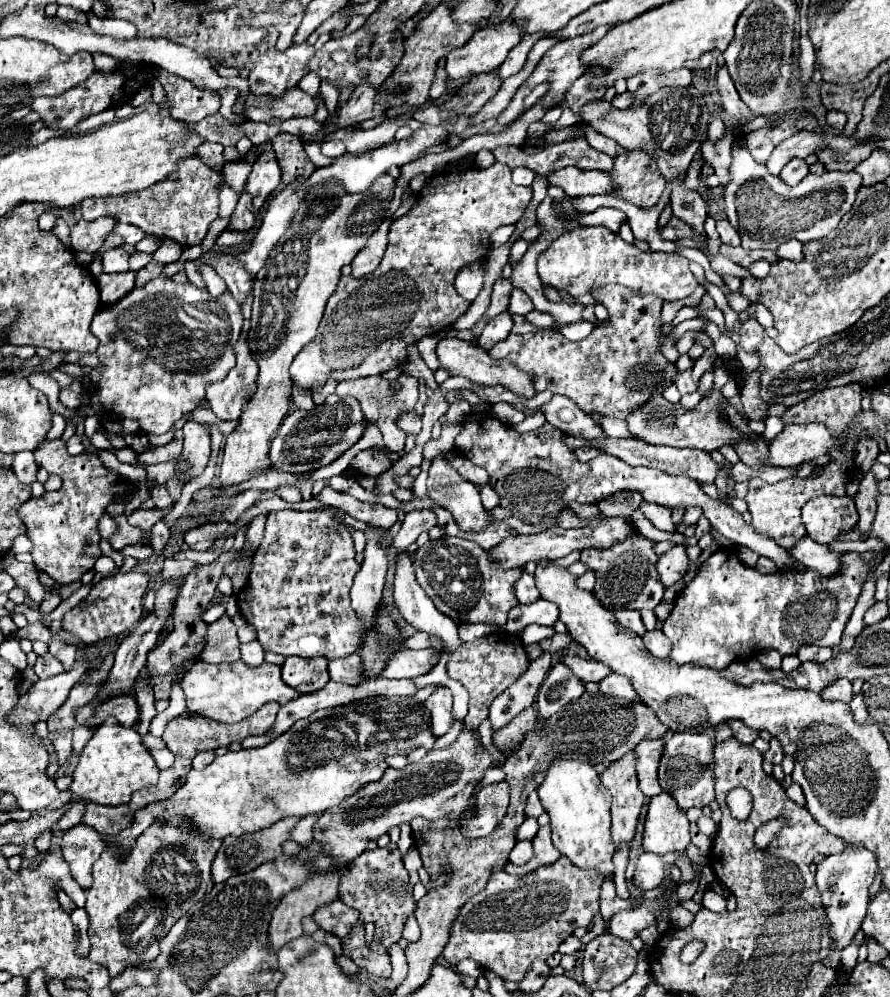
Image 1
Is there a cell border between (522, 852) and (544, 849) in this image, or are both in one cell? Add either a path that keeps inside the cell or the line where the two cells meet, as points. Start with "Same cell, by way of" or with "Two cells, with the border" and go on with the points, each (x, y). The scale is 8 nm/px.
Two cells, with the border (508, 861), (517, 866), (526, 865), (534, 855), (532, 841)

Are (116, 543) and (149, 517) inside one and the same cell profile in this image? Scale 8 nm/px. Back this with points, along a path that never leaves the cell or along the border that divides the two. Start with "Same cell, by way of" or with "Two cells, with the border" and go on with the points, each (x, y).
Two cells, with the border (126, 514), (127, 521), (132, 526), (140, 527), (140, 530), (143, 530), (144, 537), (141, 539), (141, 542)

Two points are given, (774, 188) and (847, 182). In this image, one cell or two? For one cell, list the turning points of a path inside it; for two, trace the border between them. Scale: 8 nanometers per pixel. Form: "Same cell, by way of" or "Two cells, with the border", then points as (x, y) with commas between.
Same cell, by way of (806, 188)

